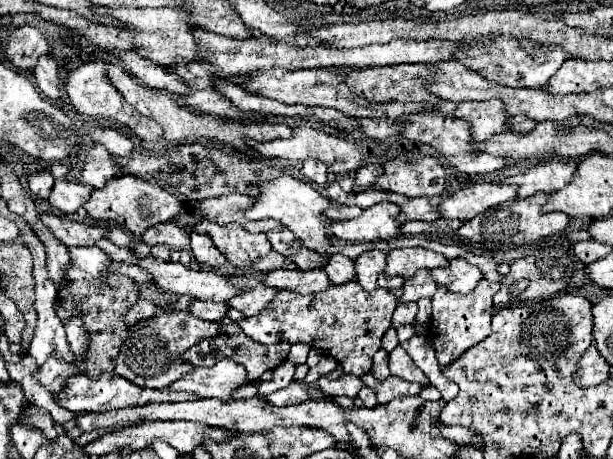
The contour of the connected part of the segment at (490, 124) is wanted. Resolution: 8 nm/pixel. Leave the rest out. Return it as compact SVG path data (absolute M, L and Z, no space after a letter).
M464 101L458 103L454 119L464 119L470 123L472 139L486 141L488 137L506 131L506 119L510 115L502 107L502 101Z

